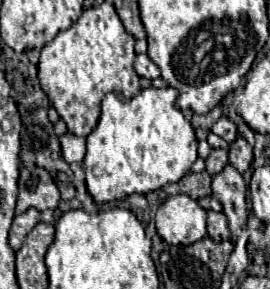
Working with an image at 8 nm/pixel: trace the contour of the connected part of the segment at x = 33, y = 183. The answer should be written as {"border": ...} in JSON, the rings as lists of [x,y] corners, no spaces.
{"border":[[[34,167],[34,169],[22,169],[20,171],[20,181],[18,181],[20,193],[18,193],[18,203],[16,203],[16,213],[24,213],[30,207],[36,207],[38,211],[46,209],[56,209],[60,191],[56,187],[56,181],[46,169]]]}

